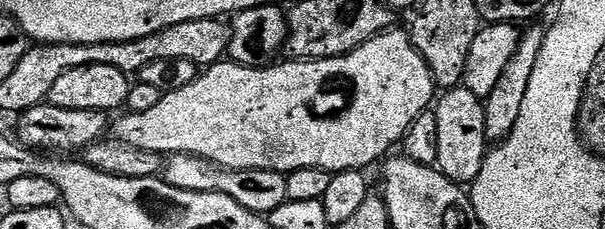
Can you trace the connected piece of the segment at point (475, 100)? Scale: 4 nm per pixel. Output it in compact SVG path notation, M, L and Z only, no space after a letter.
M464 87L446 89L436 98L435 112L439 119L439 155L436 168L447 179L462 187L472 186L485 162L487 142L485 139L485 106L482 98Z

